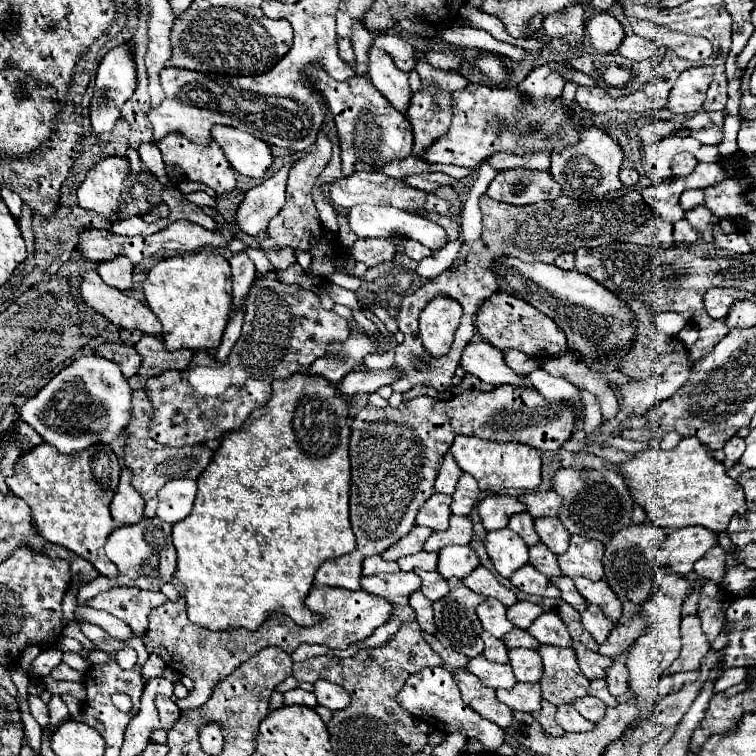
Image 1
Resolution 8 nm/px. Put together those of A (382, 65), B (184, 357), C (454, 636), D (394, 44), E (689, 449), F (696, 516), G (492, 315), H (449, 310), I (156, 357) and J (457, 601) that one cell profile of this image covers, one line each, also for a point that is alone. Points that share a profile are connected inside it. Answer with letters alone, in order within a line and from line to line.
A
B I
C J
D
E F
G
H

